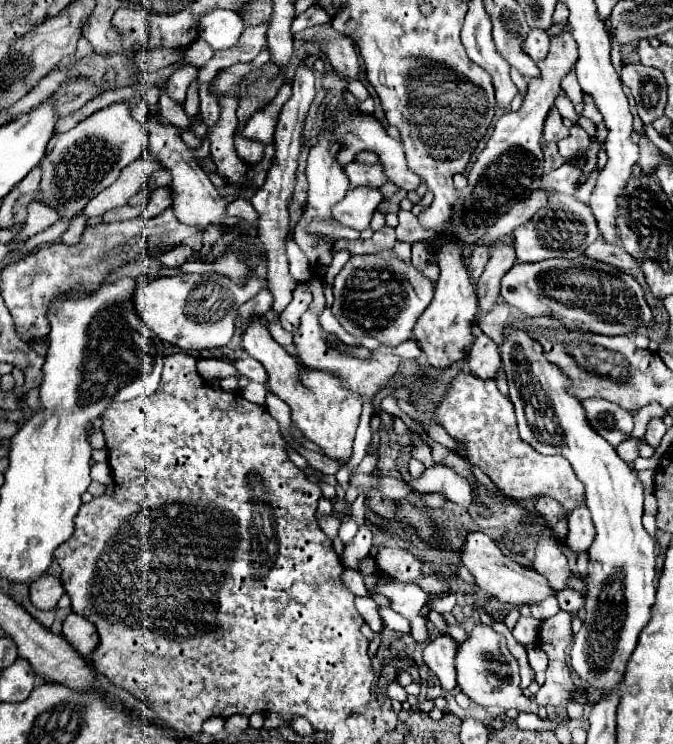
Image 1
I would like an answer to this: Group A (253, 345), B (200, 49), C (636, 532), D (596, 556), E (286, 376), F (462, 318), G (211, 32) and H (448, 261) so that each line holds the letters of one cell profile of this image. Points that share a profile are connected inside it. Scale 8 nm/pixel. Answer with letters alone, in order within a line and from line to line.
A E
B
C D
F H
G

